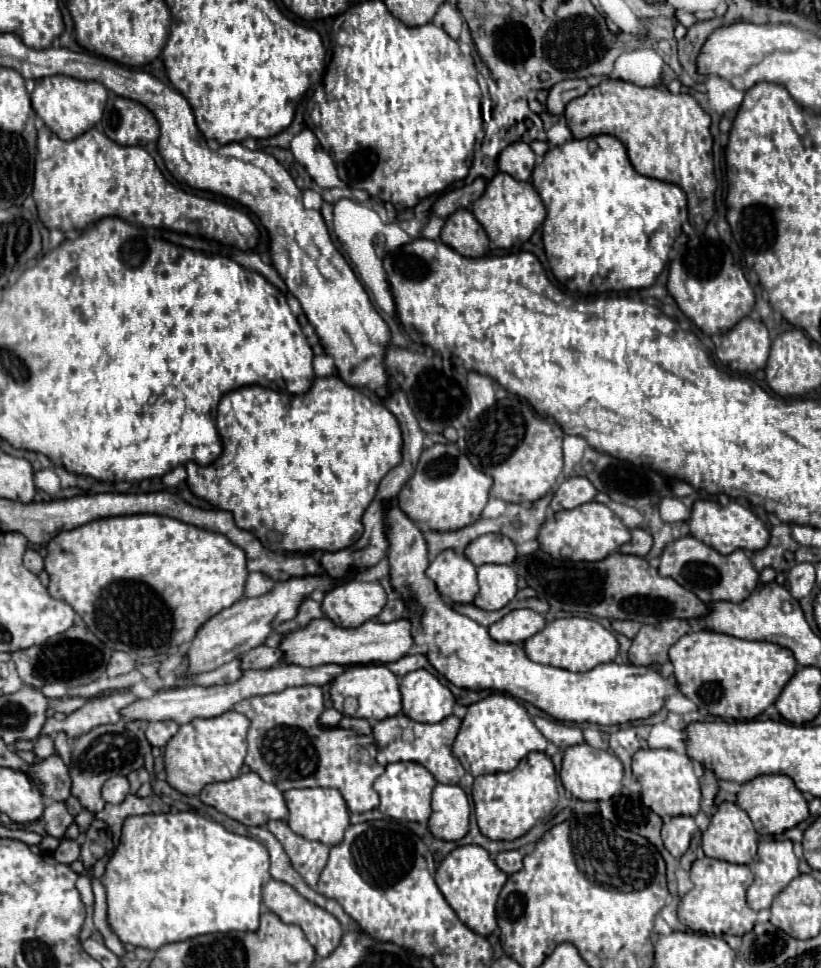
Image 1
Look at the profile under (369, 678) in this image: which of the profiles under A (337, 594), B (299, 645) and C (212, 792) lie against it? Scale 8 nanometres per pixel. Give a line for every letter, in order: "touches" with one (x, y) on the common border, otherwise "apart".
A: apart
B: touches (366, 663)
C: apart

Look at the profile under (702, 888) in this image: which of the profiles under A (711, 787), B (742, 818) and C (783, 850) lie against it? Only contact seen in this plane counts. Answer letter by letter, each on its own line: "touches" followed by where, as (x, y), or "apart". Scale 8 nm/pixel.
A: apart
B: touches (724, 860)
C: touches (746, 897)

